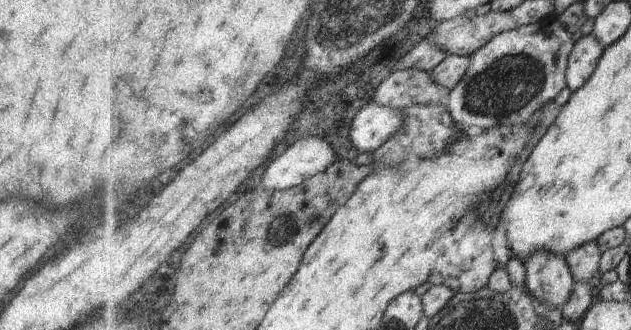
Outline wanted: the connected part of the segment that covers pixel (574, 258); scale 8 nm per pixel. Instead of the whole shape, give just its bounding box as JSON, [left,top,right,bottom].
[566,242,600,282]

